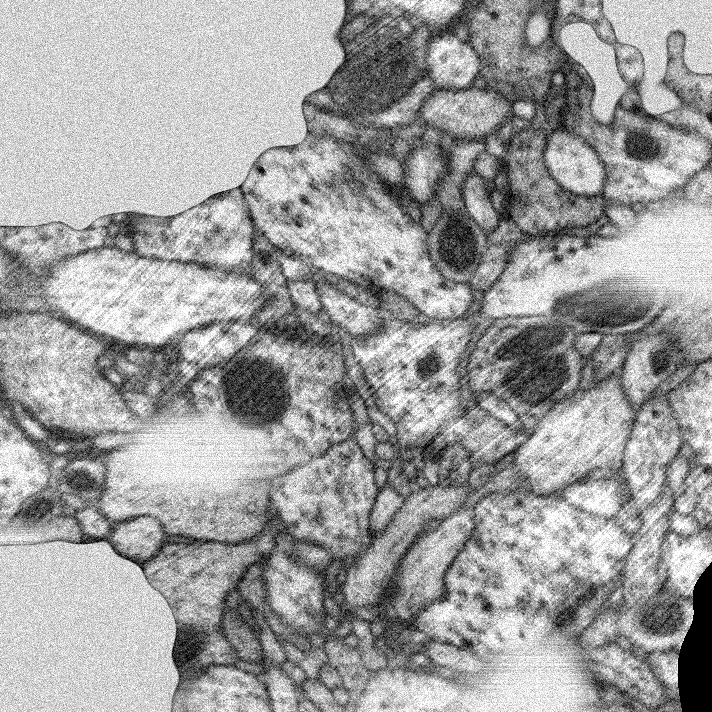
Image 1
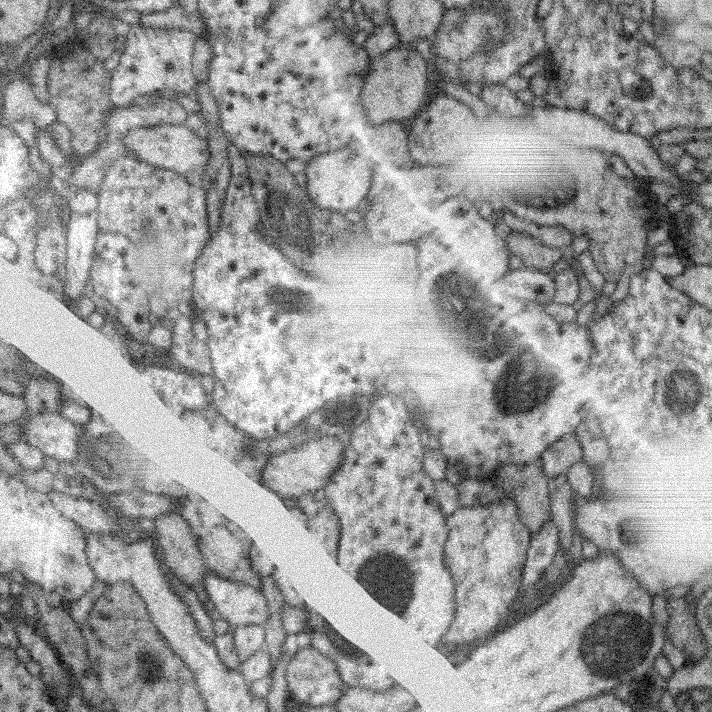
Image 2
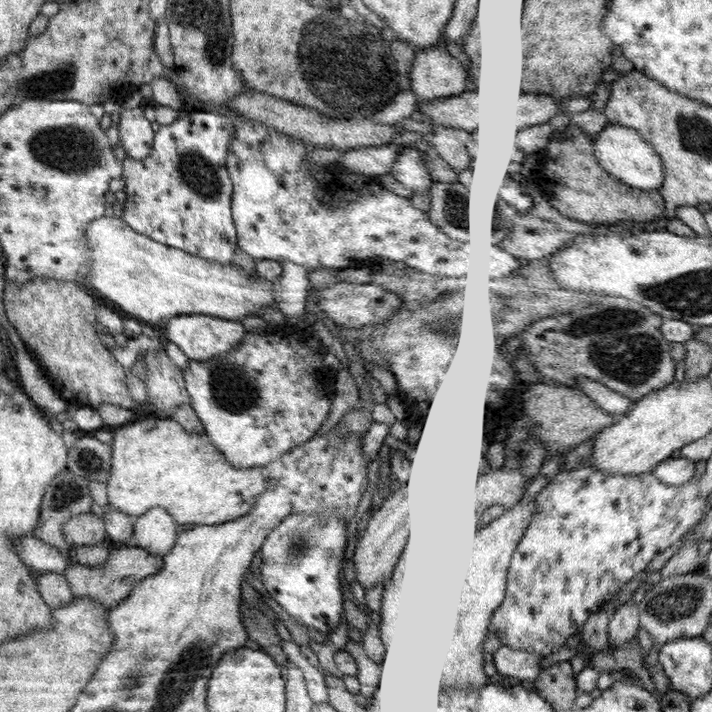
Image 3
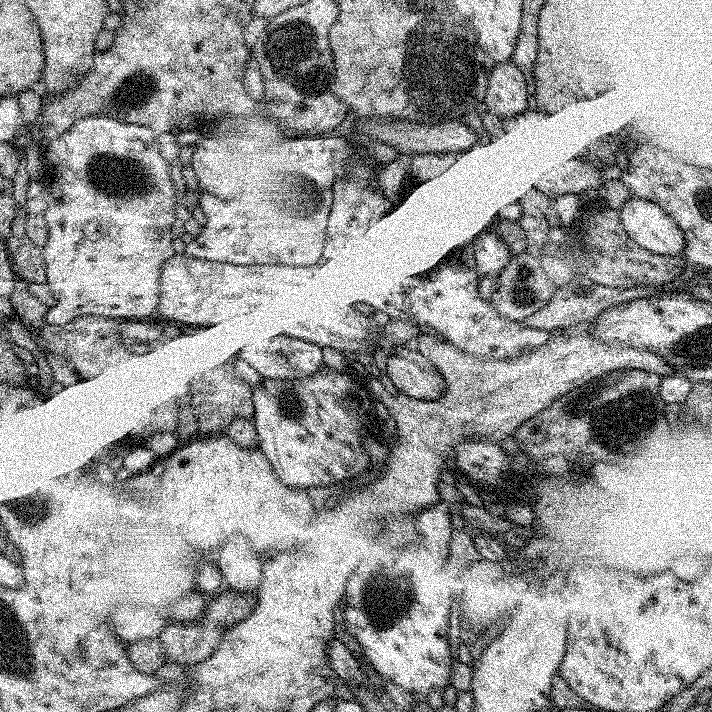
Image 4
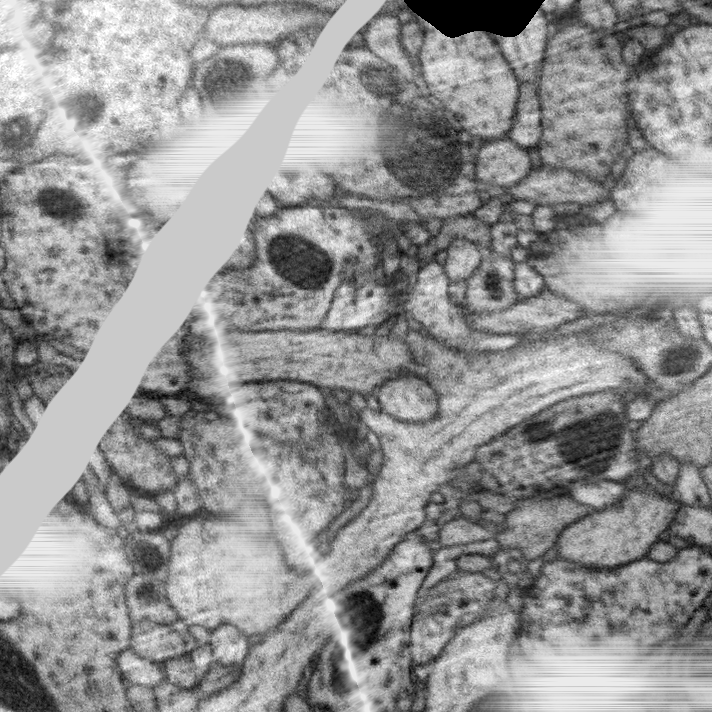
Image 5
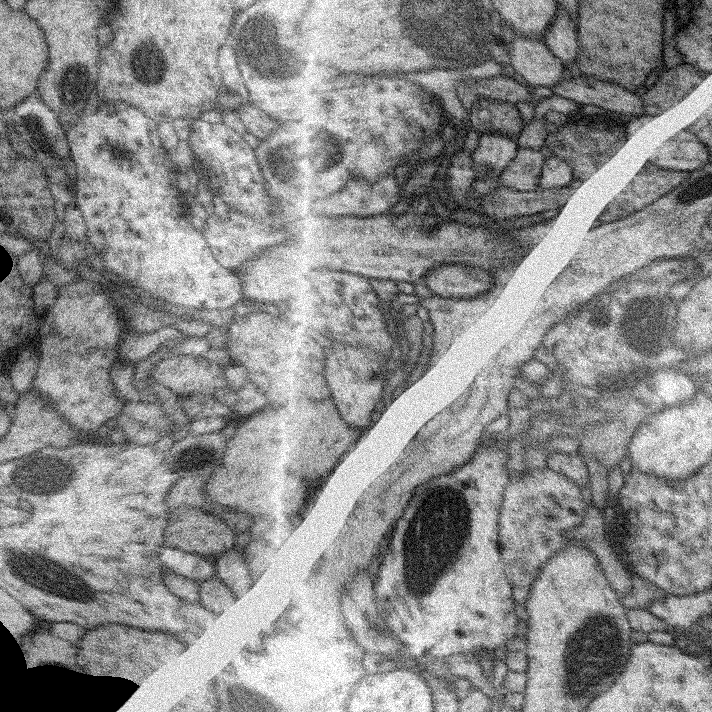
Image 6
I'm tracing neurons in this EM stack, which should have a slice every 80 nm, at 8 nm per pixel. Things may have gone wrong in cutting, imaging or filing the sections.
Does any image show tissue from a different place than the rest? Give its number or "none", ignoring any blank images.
2

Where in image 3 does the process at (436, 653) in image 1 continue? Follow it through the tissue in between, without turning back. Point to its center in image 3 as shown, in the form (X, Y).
(526, 667)

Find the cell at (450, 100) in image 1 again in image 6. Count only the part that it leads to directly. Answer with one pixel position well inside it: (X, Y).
(608, 95)

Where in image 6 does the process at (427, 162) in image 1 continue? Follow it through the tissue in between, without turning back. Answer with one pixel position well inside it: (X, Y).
(496, 151)

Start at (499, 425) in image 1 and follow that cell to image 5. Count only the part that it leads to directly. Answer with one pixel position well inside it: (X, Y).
(534, 524)

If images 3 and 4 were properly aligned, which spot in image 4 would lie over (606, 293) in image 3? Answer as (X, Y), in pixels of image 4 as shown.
(618, 351)

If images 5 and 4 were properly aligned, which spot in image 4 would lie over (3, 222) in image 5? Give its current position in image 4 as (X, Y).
(46, 194)

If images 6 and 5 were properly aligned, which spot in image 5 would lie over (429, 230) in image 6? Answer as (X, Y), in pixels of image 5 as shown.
(397, 347)

